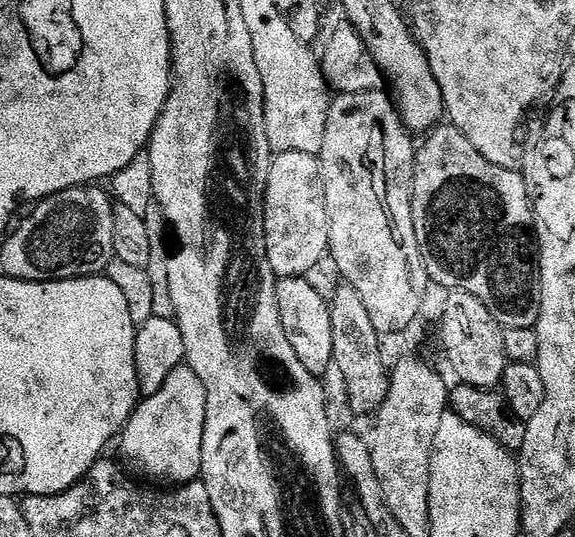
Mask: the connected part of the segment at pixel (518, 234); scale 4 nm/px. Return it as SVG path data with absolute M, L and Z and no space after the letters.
M439 124L423 138L426 139L423 140L422 144L420 142L420 145L415 149L414 191L411 204L416 236L419 238L419 246L422 249L428 272L430 273L430 281L437 283L439 287L445 288L450 292L463 290L472 296L476 296L494 313L495 320L506 330L511 330L512 328L535 329L538 325L540 304L542 303L538 280L540 254L536 249L534 235L534 207L530 197L530 188L526 184L525 177L518 170L500 168L496 164L484 160L484 156L480 156L480 152L468 140L468 136L464 136L464 132L460 132L460 128L456 128L452 124Z

